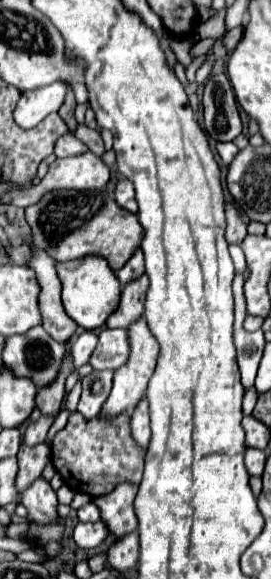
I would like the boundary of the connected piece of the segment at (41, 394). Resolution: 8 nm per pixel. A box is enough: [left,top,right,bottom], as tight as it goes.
[36,345,72,415]

